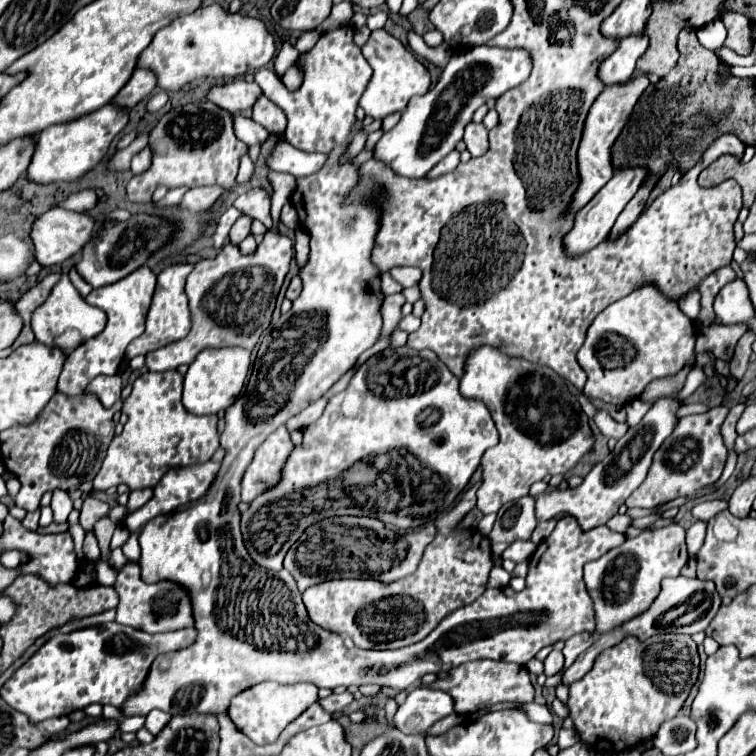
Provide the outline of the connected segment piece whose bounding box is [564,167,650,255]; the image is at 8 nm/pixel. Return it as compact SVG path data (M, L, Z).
M620 167L614 171L614 177L590 199L590 203L586 207L582 207L578 213L576 213L576 221L574 221L574 227L572 231L568 233L568 237L564 237L564 245L568 249L570 255L576 255L576 253L584 253L584 251L590 251L594 249L600 241L604 241L614 225L614 221L618 219L618 215L622 213L624 205L634 197L634 193L638 191L638 187L642 185L642 181L648 177L648 169L644 167Z

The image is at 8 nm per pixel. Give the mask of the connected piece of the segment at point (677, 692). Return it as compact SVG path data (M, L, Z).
M666 633L666 635L650 637L648 641L626 637L622 643L600 653L594 667L580 681L574 681L570 685L570 699L568 699L570 715L568 717L572 719L574 729L578 731L582 743L594 747L596 751L620 753L624 749L632 749L640 741L652 739L660 723L676 717L692 685L698 679L698 665L700 665L700 659L698 659L696 643L686 635Z

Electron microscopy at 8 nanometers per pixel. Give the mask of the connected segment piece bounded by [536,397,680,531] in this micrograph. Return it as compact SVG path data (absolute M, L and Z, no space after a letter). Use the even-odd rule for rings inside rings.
M662 399L658 401L646 415L644 419L632 427L610 451L606 459L596 463L590 473L584 477L584 481L578 487L566 487L566 489L554 489L538 495L536 499L536 519L537 522L545 522L561 515L572 515L576 517L578 525L582 531L590 531L594 527L604 525L610 517L618 513L618 507L624 505L626 497L638 489L638 485L644 481L648 473L648 465L652 465L652 455L664 443L664 439L672 433L676 425L676 411L680 407L680 401L674 399Z

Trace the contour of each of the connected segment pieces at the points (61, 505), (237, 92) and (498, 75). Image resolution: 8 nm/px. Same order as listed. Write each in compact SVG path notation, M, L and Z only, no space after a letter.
M54 491L54 497L52 497L52 503L50 503L52 511L54 511L54 521L56 523L64 523L72 511L72 499L68 497L68 493L64 491Z
M236 77L230 83L212 87L202 101L210 101L228 113L238 113L250 109L256 103L256 97L260 95L262 89L256 83L248 83L242 77Z
M472 47L468 51L456 51L444 67L440 81L430 87L426 95L412 97L398 125L382 135L376 143L374 157L404 177L426 177L426 173L462 139L464 127L470 123L474 111L488 99L500 97L508 89L526 81L530 69L532 61L524 49L506 51L500 47Z

